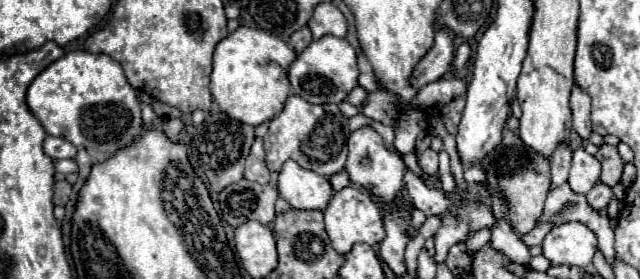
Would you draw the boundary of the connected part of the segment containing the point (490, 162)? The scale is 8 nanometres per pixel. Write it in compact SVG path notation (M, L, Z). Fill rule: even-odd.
M503 129L503 139L501 143L487 153L487 157L483 157L483 161L479 161L479 167L485 169L485 181L487 185L497 191L503 193L503 197L507 197L507 211L509 211L509 219L511 225L521 233L529 233L537 219L541 217L543 211L543 203L545 197L549 193L551 187L551 173L549 173L549 159L533 153L531 149L527 149L521 139L511 131L511 129Z

